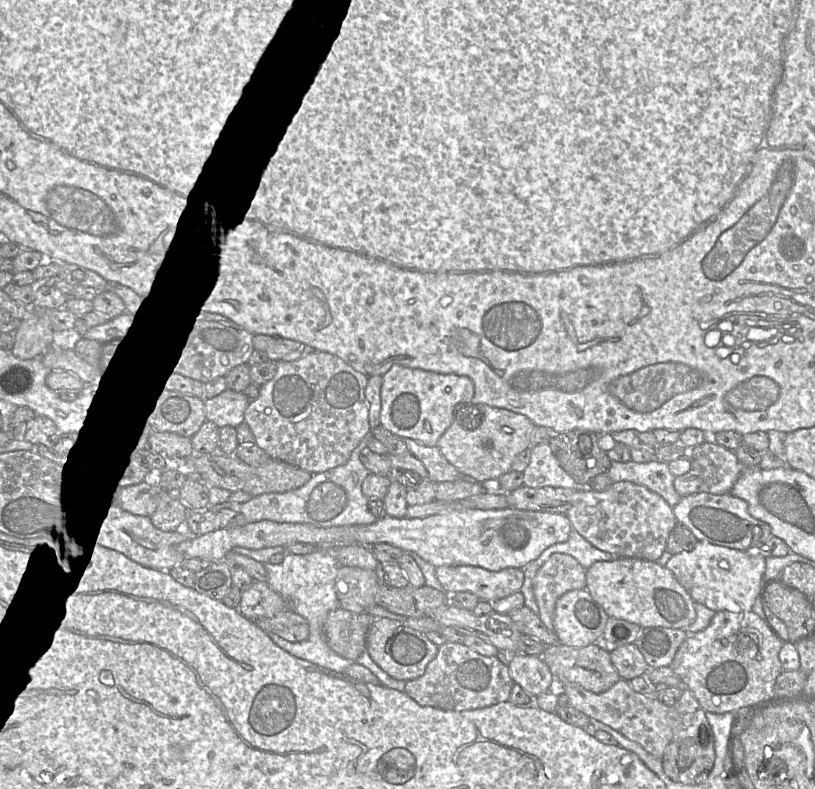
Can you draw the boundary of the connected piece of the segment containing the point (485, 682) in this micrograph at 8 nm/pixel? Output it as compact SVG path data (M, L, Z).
M446 642L421 677L406 681L404 693L421 706L464 711L508 701L513 685L508 666L497 656L481 655L463 643Z

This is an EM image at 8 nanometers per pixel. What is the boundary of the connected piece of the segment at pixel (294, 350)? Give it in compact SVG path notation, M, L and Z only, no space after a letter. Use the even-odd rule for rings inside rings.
M258 334L253 338L254 349L264 352L269 360L297 360L302 356L317 351L314 348L296 340L280 337Z

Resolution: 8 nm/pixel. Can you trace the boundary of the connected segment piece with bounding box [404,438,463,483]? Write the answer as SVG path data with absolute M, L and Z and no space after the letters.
M404 438L410 453L417 457L428 472L428 479L434 483L463 480L461 474L440 452L437 446L426 446Z

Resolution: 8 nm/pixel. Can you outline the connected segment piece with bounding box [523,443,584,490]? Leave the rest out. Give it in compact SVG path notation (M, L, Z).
M549 443L531 447L531 460L523 471L523 485L532 488L545 486L583 489L559 464Z

